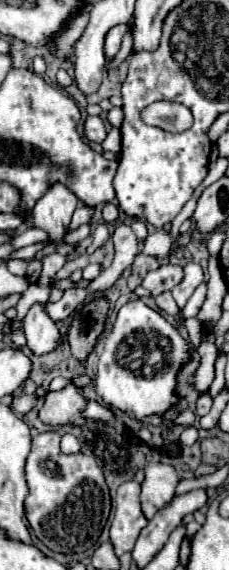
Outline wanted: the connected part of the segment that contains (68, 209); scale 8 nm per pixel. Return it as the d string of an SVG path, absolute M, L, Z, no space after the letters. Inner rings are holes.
M61 183L53 185L33 209L35 227L43 229L51 241L61 241L69 231L73 211L77 209L77 197Z

